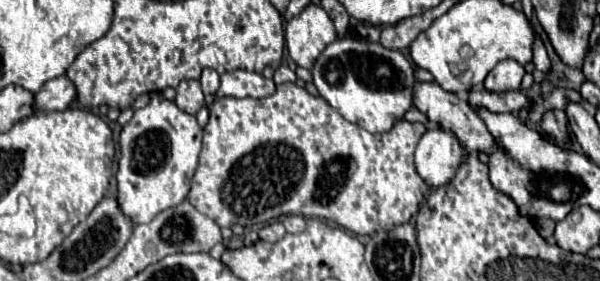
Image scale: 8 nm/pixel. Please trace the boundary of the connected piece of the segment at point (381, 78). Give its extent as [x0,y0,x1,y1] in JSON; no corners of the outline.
[313,38,415,132]

